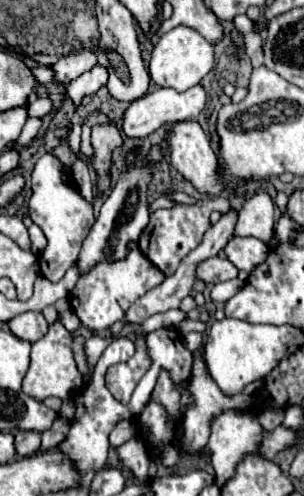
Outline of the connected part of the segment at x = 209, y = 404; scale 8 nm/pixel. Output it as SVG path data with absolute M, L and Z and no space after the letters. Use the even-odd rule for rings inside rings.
M188 332L184 336L184 346L194 354L194 364L192 364L192 378L190 378L190 396L192 396L192 406L184 412L182 418L182 426L184 426L184 434L182 434L182 444L186 452L198 452L200 448L204 448L208 444L208 436L210 436L210 426L214 422L214 418L218 414L222 414L224 410L230 408L238 408L238 410L248 410L254 404L252 396L246 394L236 394L236 396L224 396L224 392L220 392L220 388L216 388L216 382L212 380L212 376L208 376L208 368L204 368L204 356L202 356L202 334L200 332Z

